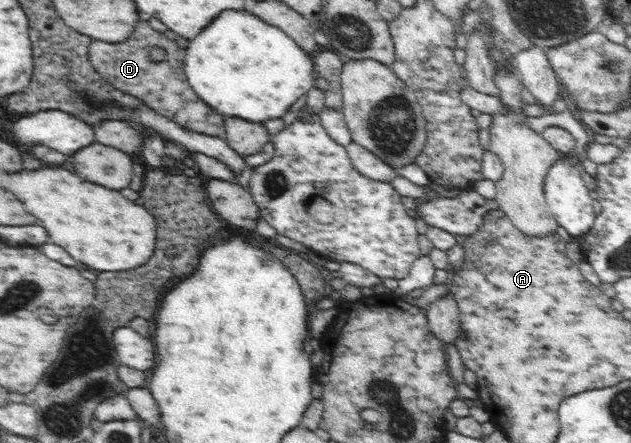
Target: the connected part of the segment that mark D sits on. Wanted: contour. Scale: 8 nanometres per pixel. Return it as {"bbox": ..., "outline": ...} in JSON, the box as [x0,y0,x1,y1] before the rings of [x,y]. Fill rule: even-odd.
{"bbox":[88,19,225,139],"outline":[[[138,19],[129,39],[124,42],[109,43],[93,39],[89,46],[88,59],[101,78],[115,88],[143,100],[157,114],[172,119],[190,131],[225,139],[224,116],[209,108],[187,82],[183,69],[185,55],[186,50],[179,48],[173,40],[155,31],[149,22]],[[153,47],[161,47],[167,52],[164,61],[150,59],[149,50]]]}

